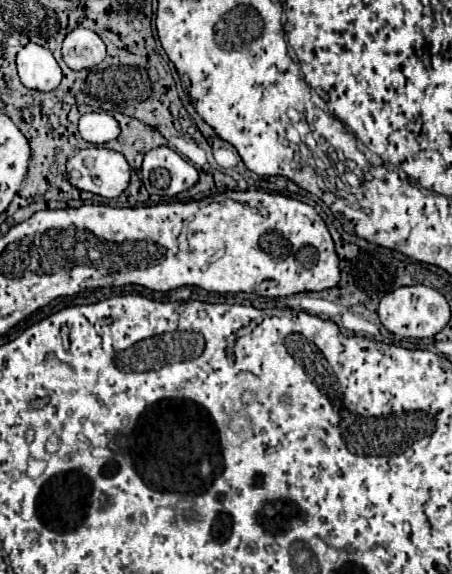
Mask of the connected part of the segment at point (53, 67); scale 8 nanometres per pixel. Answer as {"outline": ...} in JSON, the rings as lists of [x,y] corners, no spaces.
{"outline":[[[34,43],[22,47],[16,55],[18,75],[24,87],[36,91],[54,91],[62,81],[62,71],[54,55]]]}

